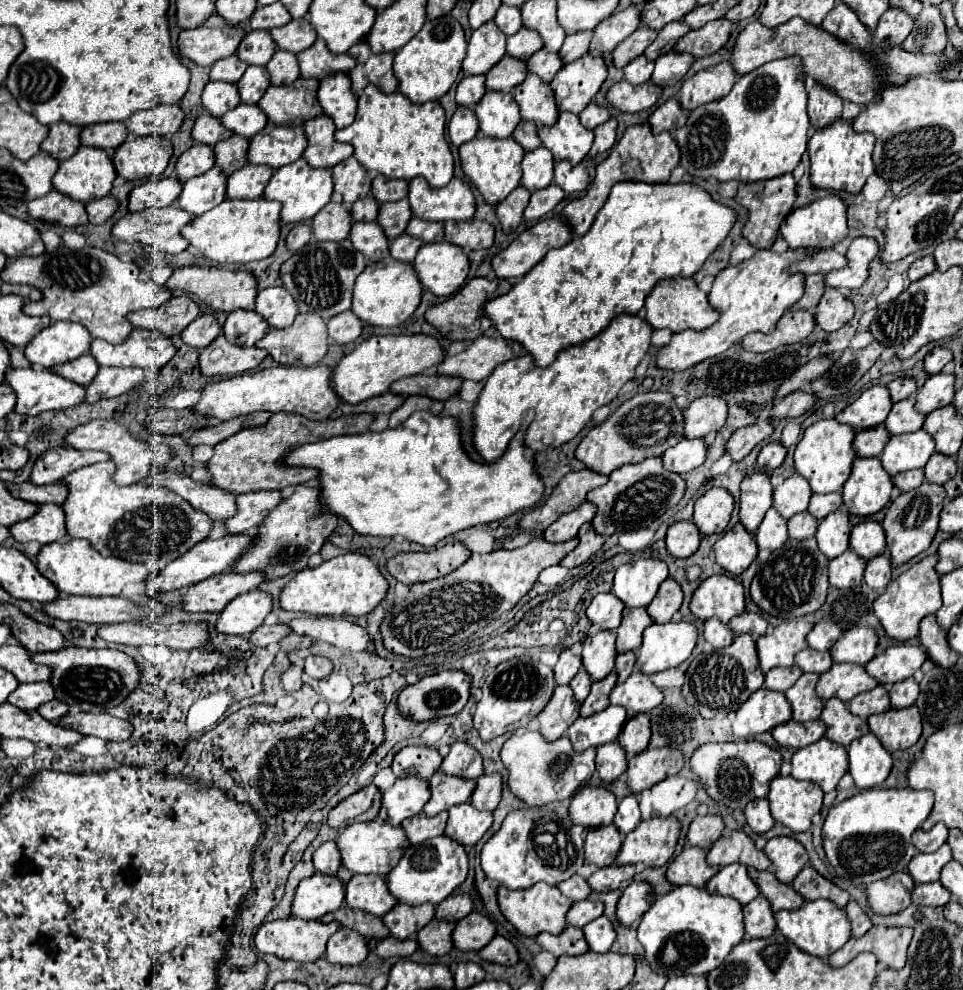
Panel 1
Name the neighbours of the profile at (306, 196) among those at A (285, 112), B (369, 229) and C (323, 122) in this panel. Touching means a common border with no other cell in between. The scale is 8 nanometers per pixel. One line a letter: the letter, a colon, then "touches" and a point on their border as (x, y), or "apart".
A: apart
B: apart
C: touches (314, 166)

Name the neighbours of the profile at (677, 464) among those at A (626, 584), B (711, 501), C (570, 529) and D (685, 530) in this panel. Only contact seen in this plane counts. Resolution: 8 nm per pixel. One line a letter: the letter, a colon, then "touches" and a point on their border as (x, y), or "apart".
A: apart
B: apart
C: apart
D: apart

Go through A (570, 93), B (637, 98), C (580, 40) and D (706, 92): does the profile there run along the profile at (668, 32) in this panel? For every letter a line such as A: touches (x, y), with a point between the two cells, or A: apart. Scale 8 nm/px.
A: apart
B: apart
C: apart
D: apart

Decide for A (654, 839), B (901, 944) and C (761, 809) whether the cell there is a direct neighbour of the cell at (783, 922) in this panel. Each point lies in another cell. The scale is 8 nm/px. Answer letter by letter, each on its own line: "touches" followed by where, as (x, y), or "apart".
A: apart
B: touches (839, 948)
C: apart

